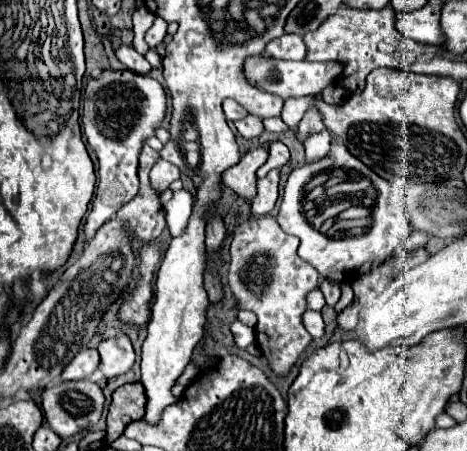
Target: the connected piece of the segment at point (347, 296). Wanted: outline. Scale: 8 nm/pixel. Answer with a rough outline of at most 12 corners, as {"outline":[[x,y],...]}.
{"outline":[[341,284],[341,298],[335,310],[347,308],[353,302],[353,288]]}

